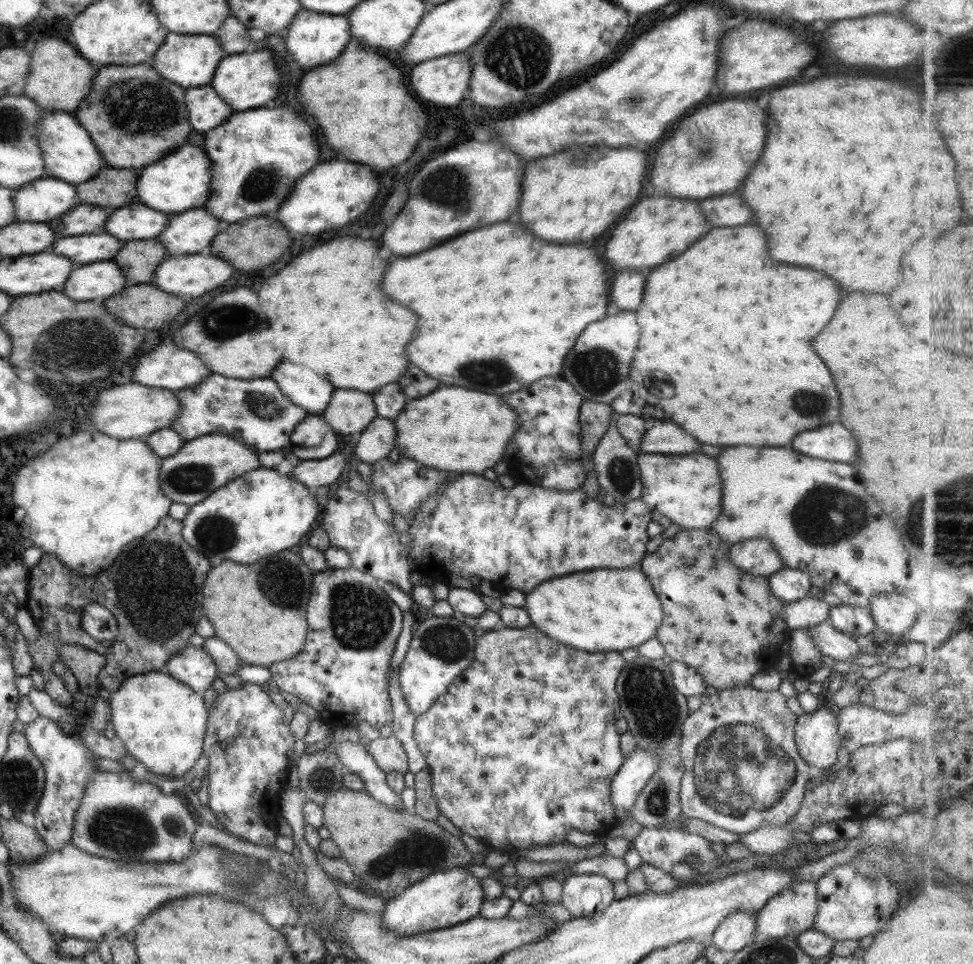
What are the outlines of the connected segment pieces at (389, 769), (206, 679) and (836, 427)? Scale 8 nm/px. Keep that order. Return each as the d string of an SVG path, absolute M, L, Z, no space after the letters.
M391 735L388 738L374 739L366 746L367 751L377 764L377 767L385 774L407 773L407 757L400 743Z
M185 646L166 660L167 674L201 694L211 688L217 670L211 658L201 647Z
M839 422L799 432L791 440L791 448L803 456L821 458L821 460L835 460L851 464L855 460L855 440L849 430L845 430Z

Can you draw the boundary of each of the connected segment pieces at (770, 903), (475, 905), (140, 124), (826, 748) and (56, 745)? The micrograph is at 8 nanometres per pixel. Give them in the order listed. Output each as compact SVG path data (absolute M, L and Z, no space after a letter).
M796 880L780 890L779 894L773 895L755 913L754 934L769 938L781 938L785 935L796 937L800 932L812 928L816 908L816 884L813 881Z
M465 866L433 872L385 902L384 910L380 914L380 927L396 936L413 936L443 927L449 928L477 917L479 907L484 902L478 880L479 878L466 872Z
M148 63L107 65L96 69L89 92L71 114L90 136L105 166L142 169L178 146L187 144L187 115L183 90L159 76Z
M829 709L804 713L796 718L794 742L798 755L805 764L823 772L836 764L837 750L841 747L837 733L837 716Z
M37 717L29 722L23 735L44 771L43 791L35 807L31 825L47 851L59 852L70 843L73 815L85 786L91 784L91 776L99 772L92 761L95 756L85 748L80 739L73 739L63 733L59 724L47 718Z

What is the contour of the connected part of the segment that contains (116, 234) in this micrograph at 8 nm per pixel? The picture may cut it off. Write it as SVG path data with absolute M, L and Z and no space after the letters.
M137 200L129 201L107 213L103 232L121 242L158 238L163 228L167 228L169 217Z

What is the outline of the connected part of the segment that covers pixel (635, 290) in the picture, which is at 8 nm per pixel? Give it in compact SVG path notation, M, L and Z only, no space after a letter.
M621 272L615 274L609 284L609 302L619 310L635 310L641 300L643 290L643 274L637 272Z

